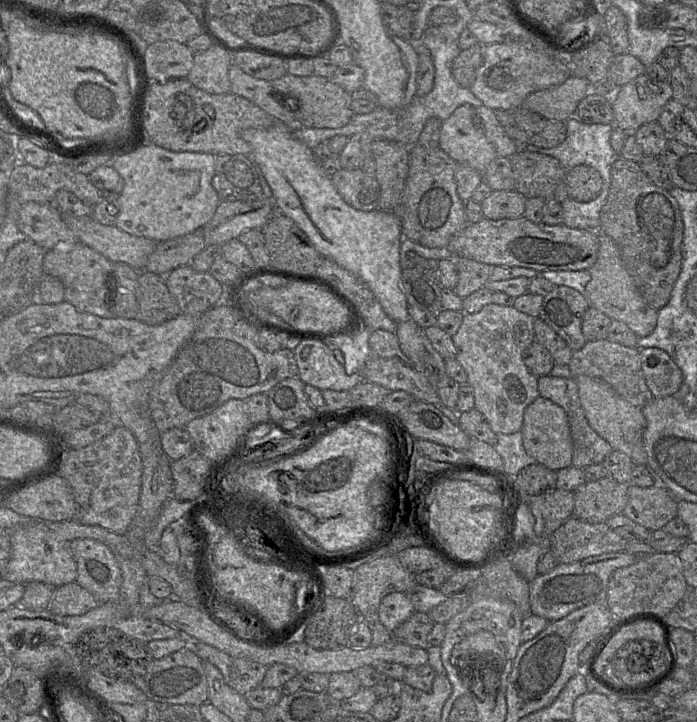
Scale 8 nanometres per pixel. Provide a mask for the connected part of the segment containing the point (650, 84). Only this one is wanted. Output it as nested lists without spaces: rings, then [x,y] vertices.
[[[642,74],[612,95],[614,126],[632,133],[647,123],[658,121],[671,99],[673,90],[669,82],[659,82]]]

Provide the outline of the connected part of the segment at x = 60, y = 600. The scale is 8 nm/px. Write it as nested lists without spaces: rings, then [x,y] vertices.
[[[74,581],[57,587],[48,609],[61,616],[78,616],[98,605],[93,595]]]

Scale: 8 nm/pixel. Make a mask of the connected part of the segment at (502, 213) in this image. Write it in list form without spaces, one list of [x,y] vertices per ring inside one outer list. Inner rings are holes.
[[[492,191],[481,202],[483,215],[489,220],[508,220],[523,217],[526,209],[526,198],[519,192]]]

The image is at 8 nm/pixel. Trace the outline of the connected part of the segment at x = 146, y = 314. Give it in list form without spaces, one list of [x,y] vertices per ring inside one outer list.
[[[140,271],[137,287],[137,319],[148,325],[159,325],[181,314],[170,293],[165,276]]]

